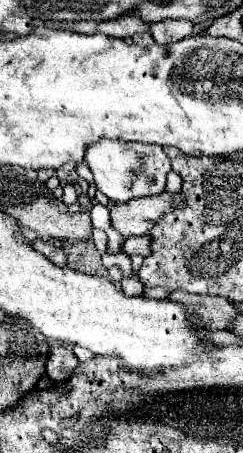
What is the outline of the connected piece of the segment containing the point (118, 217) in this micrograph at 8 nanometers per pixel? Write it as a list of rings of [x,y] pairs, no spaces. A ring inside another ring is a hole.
[[[160,193],[154,197],[132,199],[128,203],[112,205],[110,217],[112,227],[122,233],[122,237],[130,235],[148,235],[152,227],[170,211],[184,207],[184,193]]]

